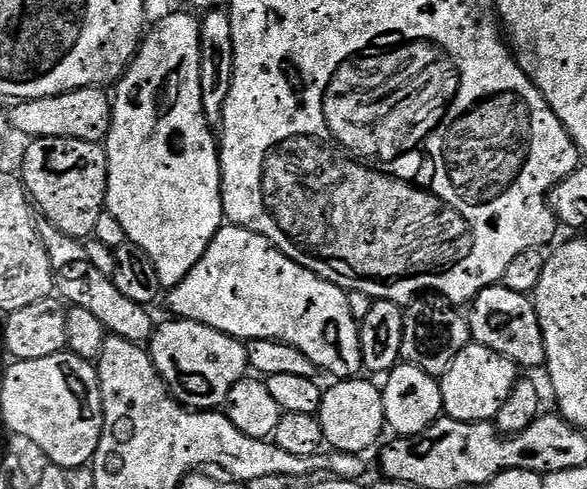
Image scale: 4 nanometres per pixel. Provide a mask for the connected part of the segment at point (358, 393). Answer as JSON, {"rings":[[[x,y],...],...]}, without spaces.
{"rings":[[[341,378],[336,381],[334,388],[326,387],[321,398],[321,425],[325,435],[325,443],[330,449],[338,452],[355,452],[365,454],[365,451],[381,436],[381,431],[386,431],[385,411],[383,410],[383,398],[381,388],[373,385],[369,380],[362,378]]]}

